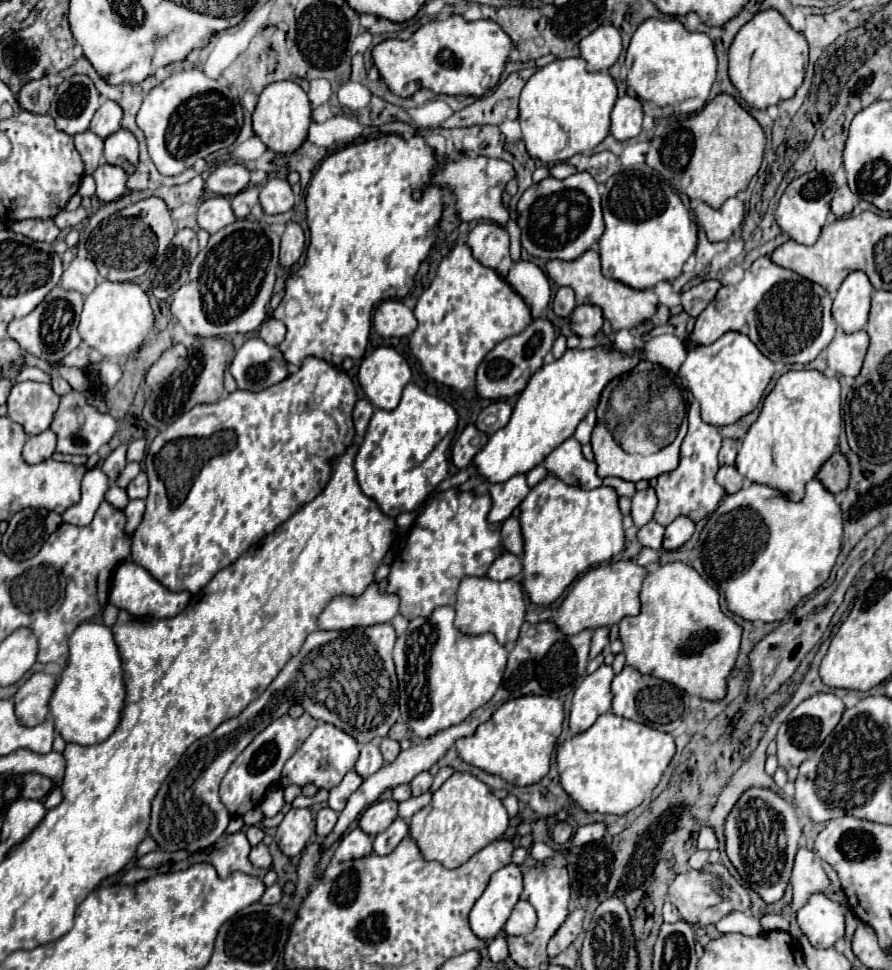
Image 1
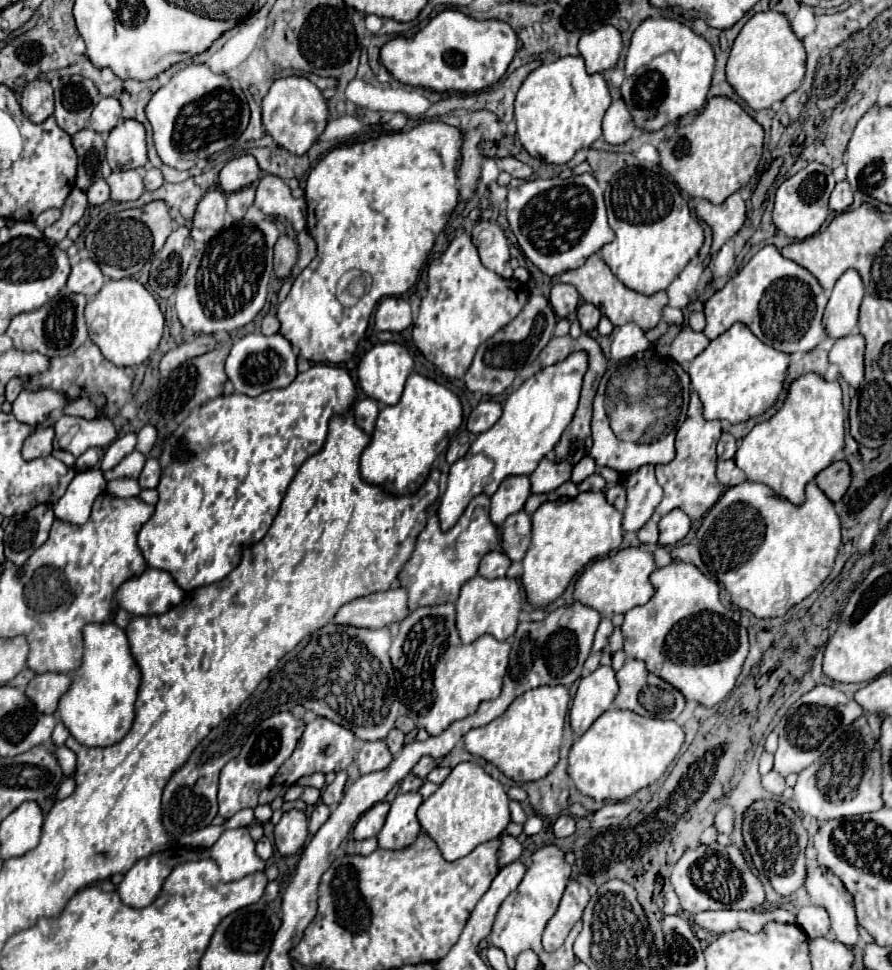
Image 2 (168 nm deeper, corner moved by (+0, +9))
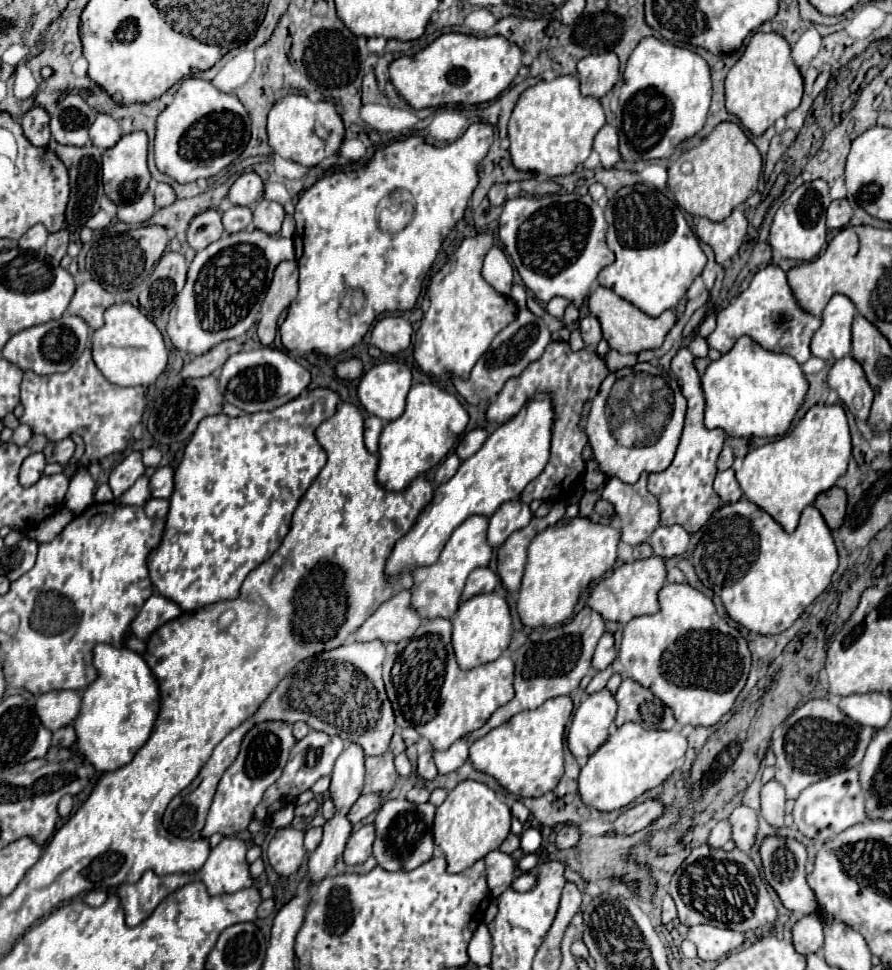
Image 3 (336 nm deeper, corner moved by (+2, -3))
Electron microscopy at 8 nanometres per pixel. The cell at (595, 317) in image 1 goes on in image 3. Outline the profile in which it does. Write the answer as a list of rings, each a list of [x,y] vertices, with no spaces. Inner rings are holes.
[[[585,317],[581,323],[579,323],[579,331],[583,335],[583,341],[585,345],[589,347],[597,347],[597,343],[601,341],[601,327],[599,327],[599,321],[595,317]]]

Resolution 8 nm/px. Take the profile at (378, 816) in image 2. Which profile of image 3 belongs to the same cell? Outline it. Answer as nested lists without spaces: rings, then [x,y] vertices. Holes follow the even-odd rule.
[[[367,823],[367,825],[363,825],[361,829],[357,829],[355,833],[349,835],[349,841],[347,841],[345,851],[343,851],[343,861],[349,867],[363,863],[371,855],[373,841],[375,841],[375,825]]]

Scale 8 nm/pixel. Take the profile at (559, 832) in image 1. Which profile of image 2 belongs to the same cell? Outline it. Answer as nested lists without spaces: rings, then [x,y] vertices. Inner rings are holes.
[[[561,815],[553,825],[555,837],[569,837],[575,833],[575,819],[571,815]]]

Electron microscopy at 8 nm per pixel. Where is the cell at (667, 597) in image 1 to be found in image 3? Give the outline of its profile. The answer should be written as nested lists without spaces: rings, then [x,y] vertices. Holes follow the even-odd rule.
[[[667,583],[659,591],[659,605],[659,613],[635,617],[623,627],[623,641],[619,649],[619,661],[623,665],[623,671],[627,677],[651,689],[655,697],[667,703],[679,723],[705,727],[715,725],[733,707],[735,697],[747,681],[751,667],[751,653],[747,649],[747,641],[743,639],[739,629],[731,627],[717,615],[711,597],[703,595],[689,583]]]

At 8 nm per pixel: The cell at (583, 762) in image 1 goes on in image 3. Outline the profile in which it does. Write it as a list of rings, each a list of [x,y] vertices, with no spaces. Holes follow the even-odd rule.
[[[625,723],[611,731],[607,741],[587,759],[587,765],[581,767],[577,791],[585,805],[595,807],[597,811],[615,811],[627,807],[645,791],[661,785],[677,767],[677,761],[687,751],[687,739],[671,731],[653,731],[643,729],[637,723]]]

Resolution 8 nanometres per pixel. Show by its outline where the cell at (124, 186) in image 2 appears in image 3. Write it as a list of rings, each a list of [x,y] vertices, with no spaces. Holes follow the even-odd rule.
[[[145,191],[143,197],[131,201],[131,203],[119,203],[117,205],[117,217],[125,223],[143,223],[155,213],[153,205],[153,193]]]

